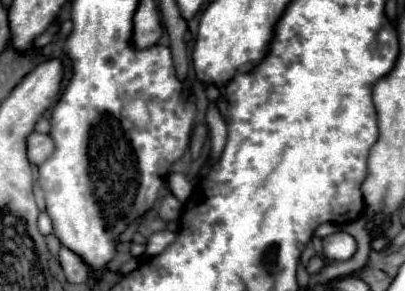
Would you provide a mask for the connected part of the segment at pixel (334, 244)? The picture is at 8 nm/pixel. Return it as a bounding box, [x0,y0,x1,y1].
[322,231,356,261]

